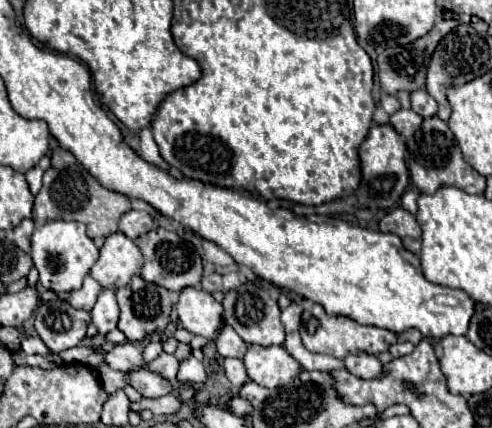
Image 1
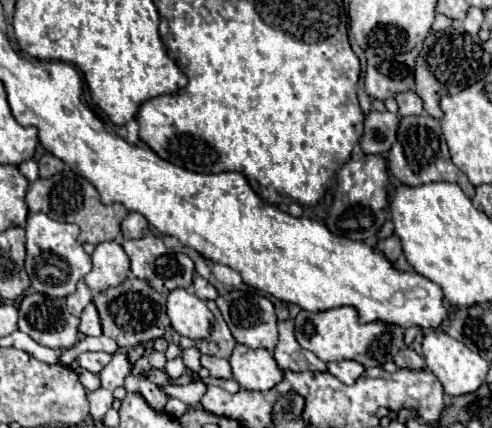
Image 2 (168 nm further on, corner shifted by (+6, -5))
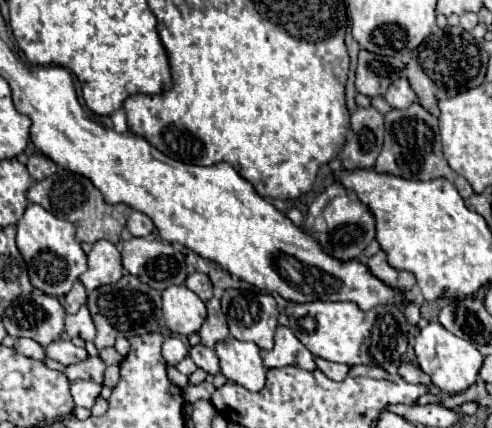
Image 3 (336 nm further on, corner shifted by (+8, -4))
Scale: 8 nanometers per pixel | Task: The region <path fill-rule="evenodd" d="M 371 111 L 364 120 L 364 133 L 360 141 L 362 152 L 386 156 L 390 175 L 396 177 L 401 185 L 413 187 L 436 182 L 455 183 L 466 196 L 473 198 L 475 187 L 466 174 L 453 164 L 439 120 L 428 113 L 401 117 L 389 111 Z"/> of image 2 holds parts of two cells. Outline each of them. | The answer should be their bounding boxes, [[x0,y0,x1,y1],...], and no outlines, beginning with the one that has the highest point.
[[361,111,401,156],[386,113,475,198]]

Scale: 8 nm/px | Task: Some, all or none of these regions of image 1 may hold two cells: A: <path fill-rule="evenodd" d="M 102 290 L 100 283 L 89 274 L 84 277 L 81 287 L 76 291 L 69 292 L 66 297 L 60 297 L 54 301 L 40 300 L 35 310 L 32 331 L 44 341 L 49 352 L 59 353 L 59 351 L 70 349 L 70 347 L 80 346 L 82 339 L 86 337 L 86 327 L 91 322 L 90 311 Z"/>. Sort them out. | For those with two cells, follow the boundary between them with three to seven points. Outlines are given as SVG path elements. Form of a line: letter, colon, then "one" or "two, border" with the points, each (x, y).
A: two, border (66, 297), (75, 308), (89, 312)

